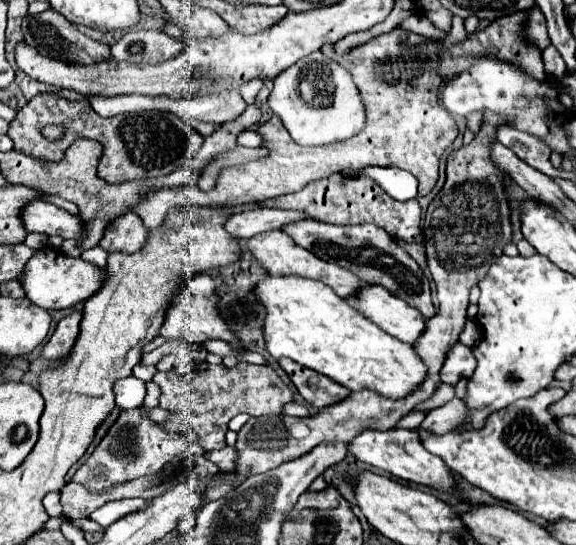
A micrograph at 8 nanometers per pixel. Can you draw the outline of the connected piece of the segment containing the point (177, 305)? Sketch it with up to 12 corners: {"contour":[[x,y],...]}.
{"contour":[[208,275],[184,285],[160,335],[202,345],[240,339],[218,313],[218,289]]}

